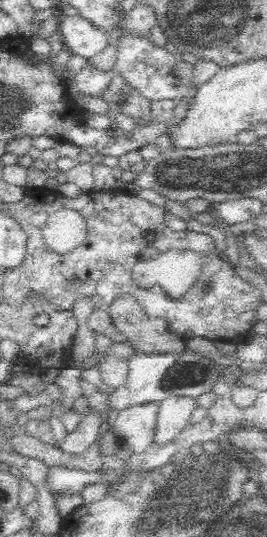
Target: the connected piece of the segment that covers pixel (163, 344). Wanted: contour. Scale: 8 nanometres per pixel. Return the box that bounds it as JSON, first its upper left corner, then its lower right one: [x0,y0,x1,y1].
[109,291,186,354]

